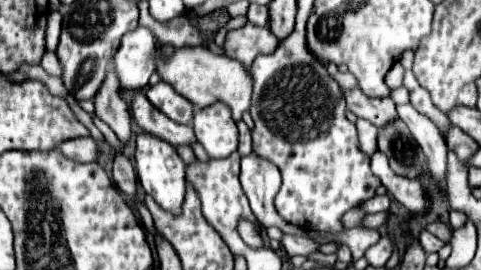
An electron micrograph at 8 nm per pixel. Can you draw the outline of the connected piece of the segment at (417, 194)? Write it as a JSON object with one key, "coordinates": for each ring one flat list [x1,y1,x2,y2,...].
{"coordinates":[[376,151,372,155,372,173,380,177,382,185,388,189,388,193,400,201,408,211,412,213,426,213,430,203,428,203,428,195,422,187,422,183,418,179,406,179,406,177,398,177,386,161,386,155,382,155,382,151]]}

